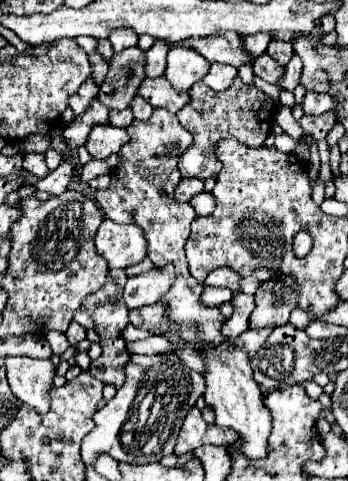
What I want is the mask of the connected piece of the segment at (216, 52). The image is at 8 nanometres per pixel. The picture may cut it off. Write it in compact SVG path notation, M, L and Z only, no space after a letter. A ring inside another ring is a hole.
M225 33L225 35L209 35L209 37L197 37L187 39L179 45L187 45L201 53L209 63L223 63L239 69L245 63L251 63L251 57L245 53L245 47L241 45L239 33Z

